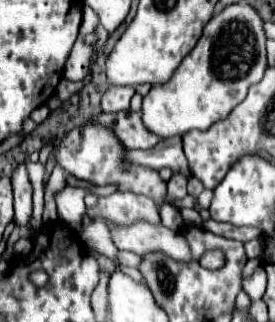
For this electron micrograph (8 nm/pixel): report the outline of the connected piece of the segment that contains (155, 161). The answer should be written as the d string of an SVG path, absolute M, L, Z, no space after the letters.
M182 136L178 138L164 138L150 150L128 150L126 160L130 164L142 164L150 166L154 170L170 168L174 174L188 176L188 162L182 152Z

